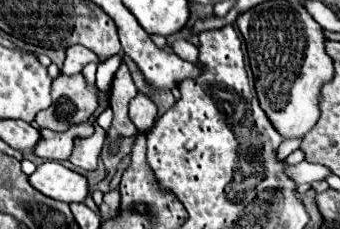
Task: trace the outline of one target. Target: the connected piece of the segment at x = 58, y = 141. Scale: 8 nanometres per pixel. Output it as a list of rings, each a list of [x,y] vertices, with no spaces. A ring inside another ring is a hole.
[[[85,121],[83,125],[71,125],[71,129],[67,129],[65,133],[39,129],[41,139],[39,145],[35,145],[33,153],[45,161],[63,161],[73,151],[73,141],[79,137],[89,137],[93,135],[93,131],[95,129],[89,121]]]

